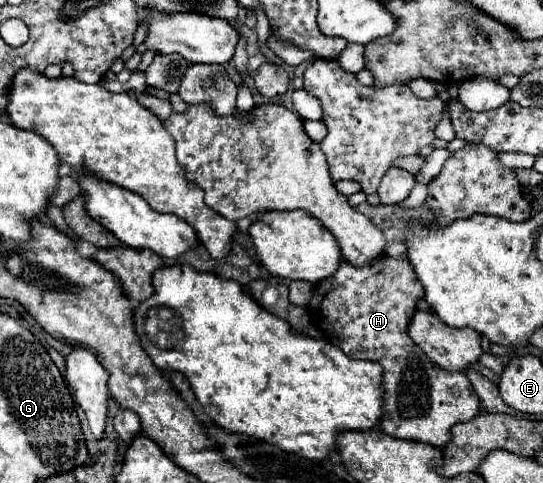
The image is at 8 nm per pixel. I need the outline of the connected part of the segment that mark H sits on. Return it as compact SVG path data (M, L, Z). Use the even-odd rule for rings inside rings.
M383 257L373 265L353 267L343 261L337 273L319 283L315 287L315 295L309 303L309 313L315 325L325 333L325 337L339 345L343 353L351 359L367 359L383 365L383 385L385 385L385 415L381 421L381 429L397 439L421 441L433 447L445 447L451 441L451 427L459 421L471 421L481 413L481 401L473 391L465 373L449 373L437 367L409 337L407 327L417 311L417 301L423 299L423 285L411 269L409 261L401 261L395 257Z

